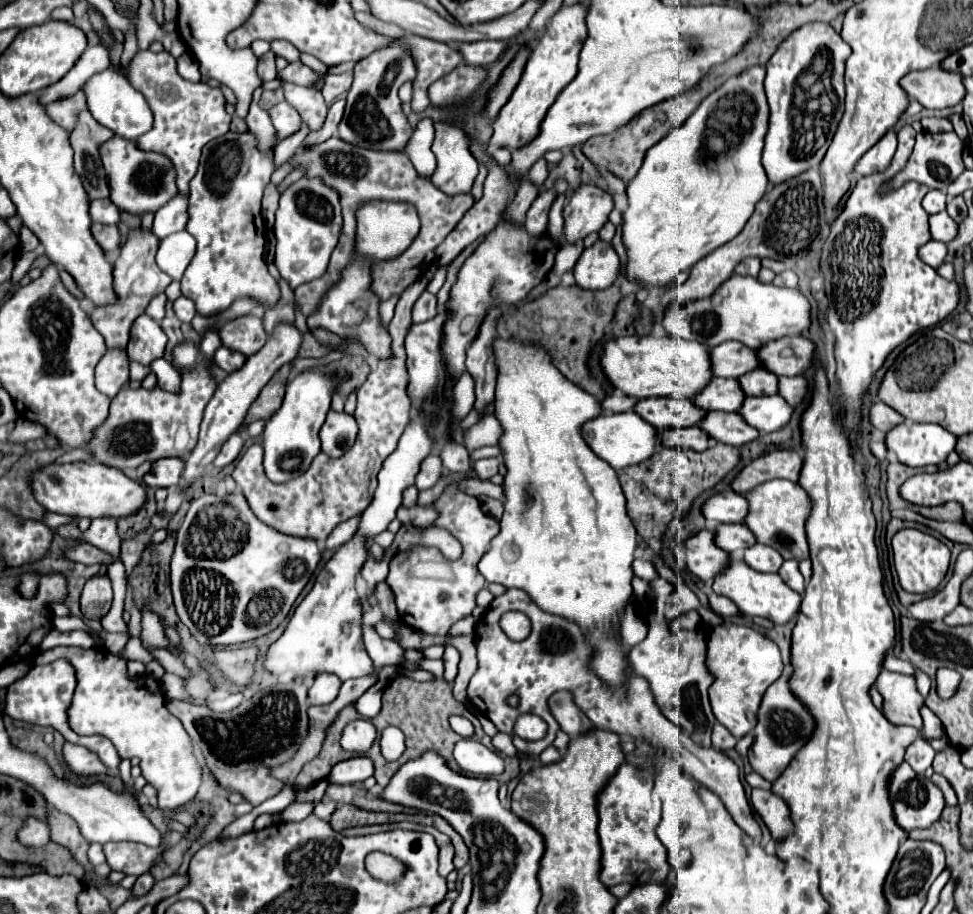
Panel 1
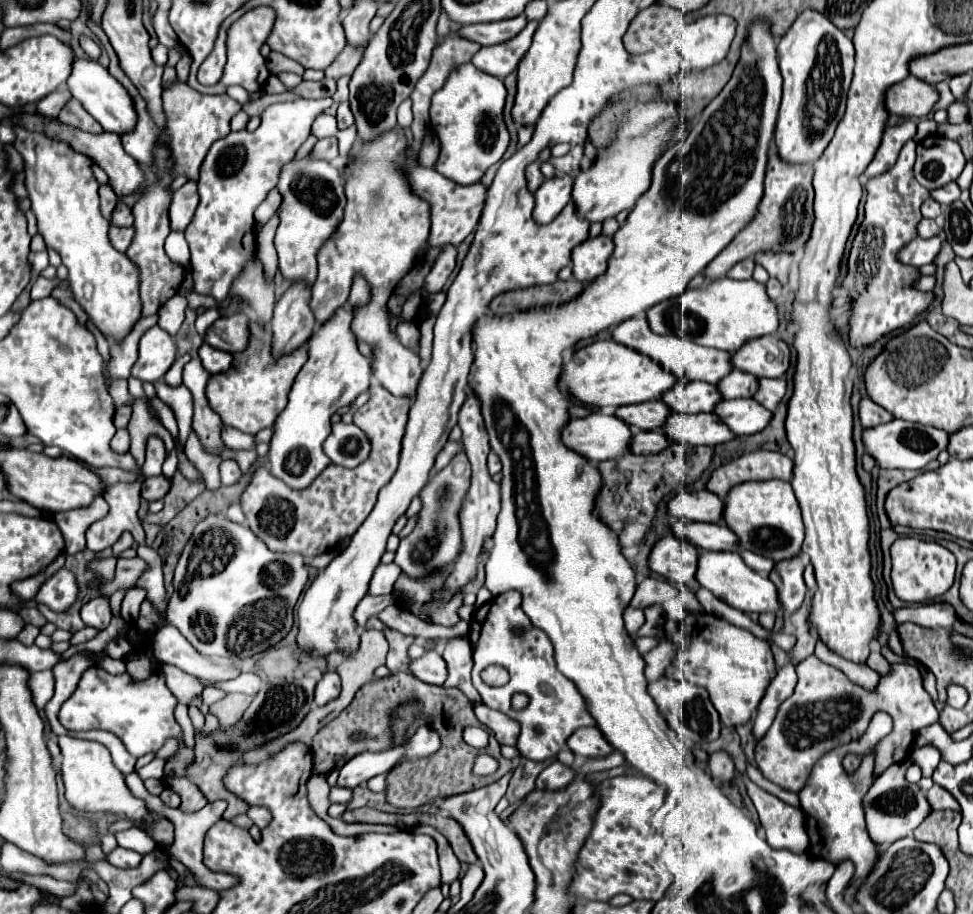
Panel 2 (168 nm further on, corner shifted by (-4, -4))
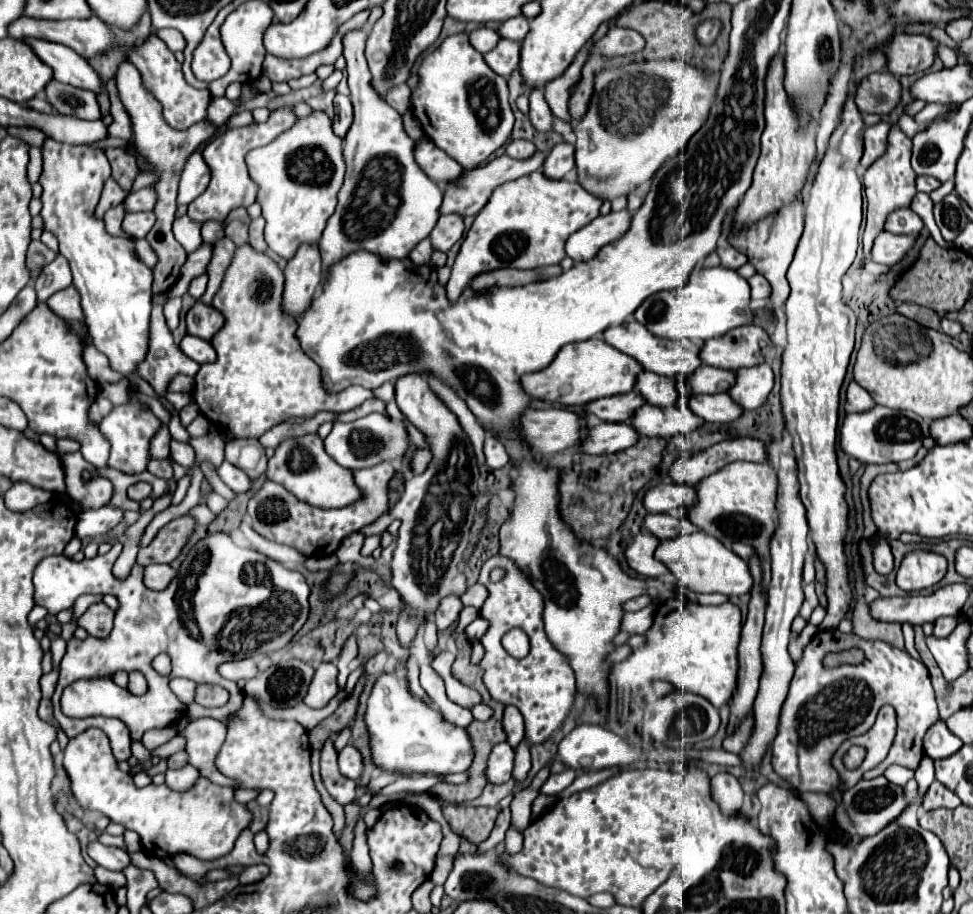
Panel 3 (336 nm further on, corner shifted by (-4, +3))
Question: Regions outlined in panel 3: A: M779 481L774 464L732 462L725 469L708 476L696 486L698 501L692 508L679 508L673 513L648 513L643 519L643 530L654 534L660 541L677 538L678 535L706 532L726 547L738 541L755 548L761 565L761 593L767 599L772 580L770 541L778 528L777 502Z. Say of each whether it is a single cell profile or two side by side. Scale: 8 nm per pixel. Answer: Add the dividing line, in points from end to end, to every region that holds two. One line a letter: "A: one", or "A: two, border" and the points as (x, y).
A: two, border (674, 514), (680, 517), (687, 517), (701, 530)

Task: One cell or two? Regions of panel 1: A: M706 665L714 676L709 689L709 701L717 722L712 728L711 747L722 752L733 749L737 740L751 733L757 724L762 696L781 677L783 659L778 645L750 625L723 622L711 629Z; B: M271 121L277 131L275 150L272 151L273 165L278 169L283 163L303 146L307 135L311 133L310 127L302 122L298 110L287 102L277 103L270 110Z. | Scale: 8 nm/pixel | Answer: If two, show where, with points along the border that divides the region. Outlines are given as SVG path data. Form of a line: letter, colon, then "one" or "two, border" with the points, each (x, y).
A: two, border (717, 722), (727, 730), (737, 739)
B: two, border (301, 121), (299, 127), (293, 133), (276, 143)

